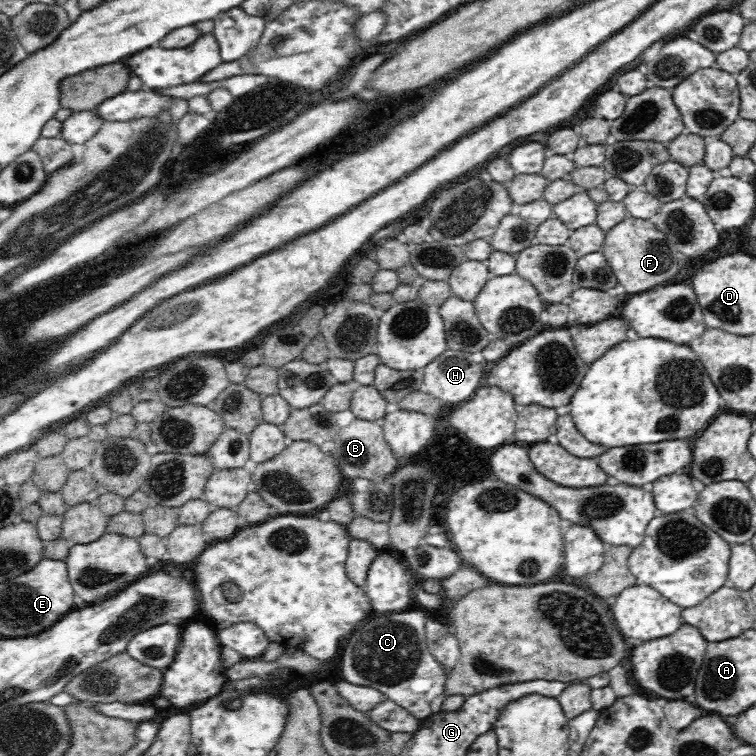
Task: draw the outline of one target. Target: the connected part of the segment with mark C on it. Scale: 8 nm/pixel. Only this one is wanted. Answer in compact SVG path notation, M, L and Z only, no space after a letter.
M424 612L390 613L362 623L349 637L341 655L346 681L377 688L388 700L406 708L418 719L428 719L442 711L447 674L427 647L425 626L430 618Z

